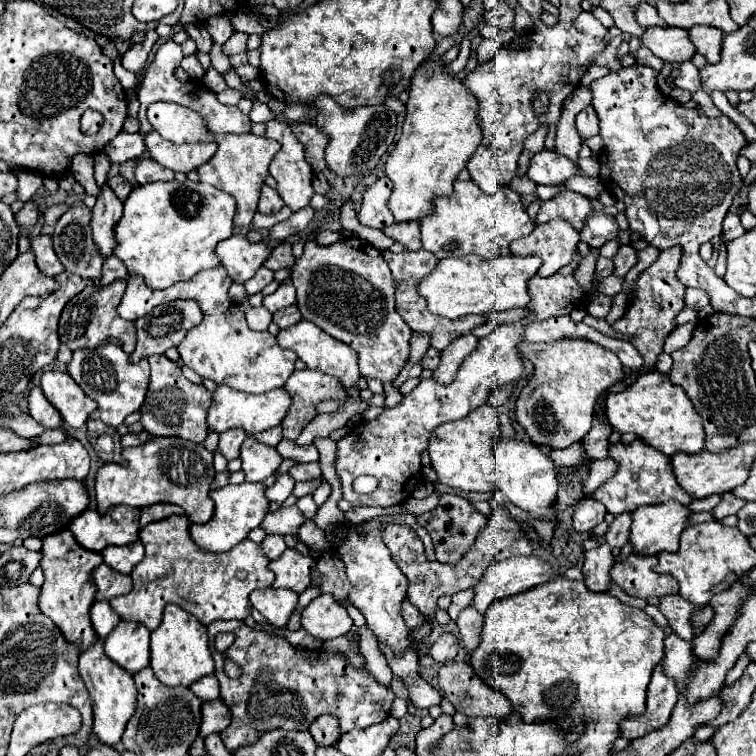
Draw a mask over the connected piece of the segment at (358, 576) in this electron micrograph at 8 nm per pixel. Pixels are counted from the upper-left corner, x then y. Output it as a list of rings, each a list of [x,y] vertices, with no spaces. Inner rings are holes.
[[[383,518],[369,520],[357,526],[345,526],[347,540],[337,548],[337,554],[345,562],[347,576],[353,584],[349,600],[361,610],[361,614],[367,620],[367,628],[375,634],[375,638],[383,642],[387,648],[391,648],[393,654],[401,656],[403,652],[415,646],[411,628],[407,628],[399,610],[401,602],[407,596],[407,576],[403,576],[397,564],[391,560],[391,552],[381,540],[381,530],[379,530],[381,524],[385,524]]]

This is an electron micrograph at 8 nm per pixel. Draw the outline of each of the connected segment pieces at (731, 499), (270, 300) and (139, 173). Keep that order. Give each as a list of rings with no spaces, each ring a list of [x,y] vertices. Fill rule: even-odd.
[[[727,492],[727,494],[723,494],[723,500],[713,510],[713,514],[715,514],[717,520],[721,520],[721,518],[725,518],[729,514],[737,514],[743,506],[745,506],[745,500],[743,498],[737,498],[733,492]]]
[[[283,282],[273,294],[263,298],[263,306],[269,312],[277,312],[277,310],[287,308],[291,304],[295,304],[295,286],[291,282]]]
[[[143,158],[139,160],[137,168],[135,168],[135,178],[139,184],[147,184],[147,182],[155,182],[155,180],[173,180],[175,174],[169,168],[163,168],[161,164],[157,164],[151,158]]]

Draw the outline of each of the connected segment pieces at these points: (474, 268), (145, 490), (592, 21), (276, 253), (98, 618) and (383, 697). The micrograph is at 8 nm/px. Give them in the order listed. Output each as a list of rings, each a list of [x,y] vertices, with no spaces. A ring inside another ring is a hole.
[[[475,254],[439,260],[435,270],[427,274],[419,284],[419,294],[427,300],[429,312],[447,318],[461,318],[467,314],[503,312],[509,308],[523,308],[531,302],[527,294],[527,282],[537,274],[541,266],[539,256],[499,256],[493,260],[479,258]]]
[[[151,438],[149,442],[125,448],[125,464],[103,464],[95,478],[97,510],[107,512],[111,506],[127,504],[135,508],[157,502],[179,504],[195,524],[211,520],[215,504],[209,498],[209,486],[215,478],[213,454],[201,444],[191,444],[181,438]]]
[[[581,12],[581,14],[575,18],[573,26],[575,26],[579,32],[591,34],[591,36],[607,36],[607,32],[609,32],[591,12]]]
[[[279,244],[277,248],[273,248],[271,258],[265,262],[265,266],[273,272],[277,272],[281,268],[293,268],[293,264],[295,264],[295,256],[293,256],[289,244]]]
[[[93,602],[93,606],[91,606],[91,610],[89,610],[89,614],[91,614],[91,624],[93,624],[93,628],[95,628],[95,634],[99,636],[99,638],[105,638],[105,636],[109,636],[109,632],[119,624],[119,616],[113,612],[113,608],[109,606],[109,602]]]
[[[243,620],[209,624],[209,648],[215,660],[215,676],[221,684],[221,698],[231,708],[231,724],[221,732],[221,738],[229,752],[241,746],[255,744],[269,730],[303,730],[307,732],[311,722],[321,714],[331,714],[341,722],[341,730],[367,728],[383,722],[395,700],[391,688],[379,684],[365,668],[353,668],[343,654],[331,654],[325,650],[299,650],[279,636],[271,636],[263,630],[255,632]],[[219,632],[233,632],[235,642],[227,652],[215,648],[215,636]],[[231,658],[243,668],[243,674],[235,680],[225,676],[223,662]]]

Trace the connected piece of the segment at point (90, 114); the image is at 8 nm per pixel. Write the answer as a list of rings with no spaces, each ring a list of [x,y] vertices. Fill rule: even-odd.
[[[87,110],[81,118],[81,128],[83,128],[83,134],[95,134],[99,130],[99,112]]]

